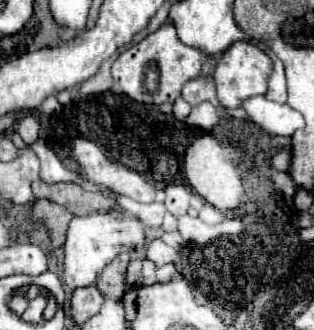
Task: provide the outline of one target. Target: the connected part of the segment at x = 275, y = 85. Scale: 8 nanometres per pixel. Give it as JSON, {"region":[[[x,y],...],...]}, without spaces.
{"region":[[[264,47],[264,51],[270,55],[270,59],[274,61],[274,71],[272,71],[272,75],[270,75],[270,79],[268,79],[268,93],[266,93],[266,97],[270,99],[270,101],[276,101],[276,103],[286,103],[286,77],[284,77],[284,65],[282,65],[282,61],[268,49],[268,47]]]}

